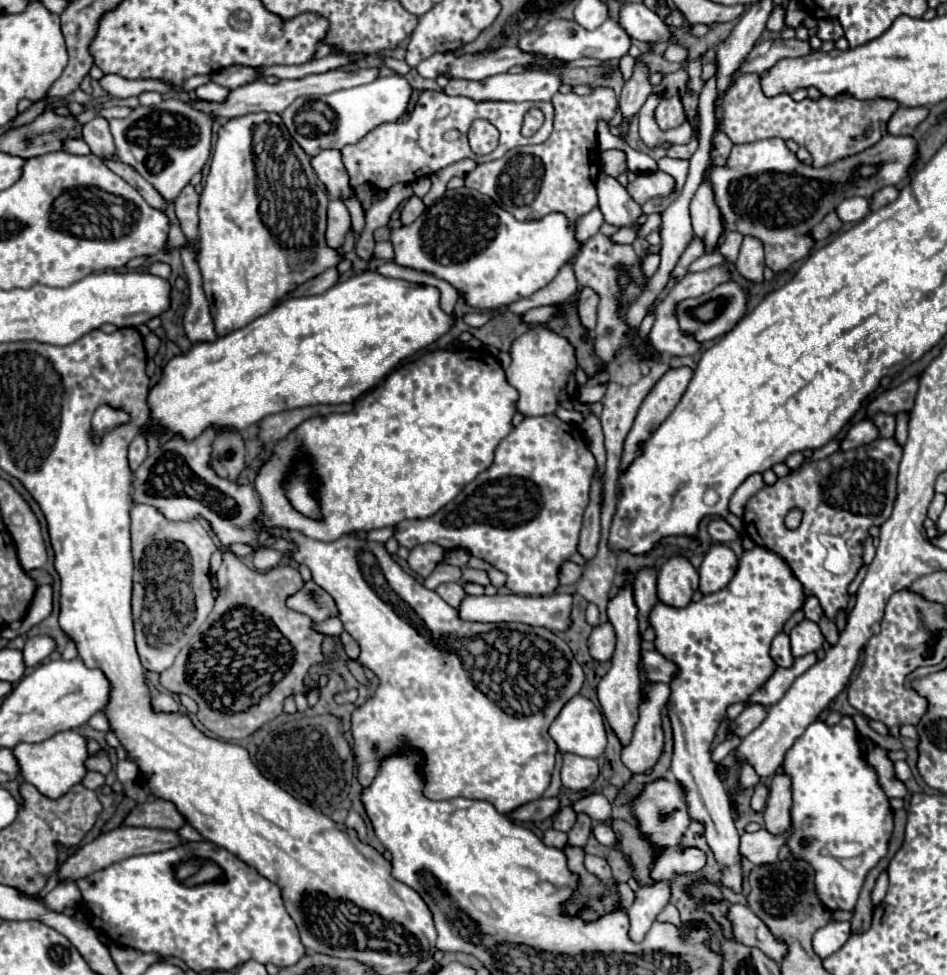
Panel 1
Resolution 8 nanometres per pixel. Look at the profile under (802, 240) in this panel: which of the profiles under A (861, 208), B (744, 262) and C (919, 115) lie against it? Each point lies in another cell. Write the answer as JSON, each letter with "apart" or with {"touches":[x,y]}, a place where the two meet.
{"A":{"touches":[851,196]},"B":{"touches":[759,242]},"C":{"touches":[897,135]}}

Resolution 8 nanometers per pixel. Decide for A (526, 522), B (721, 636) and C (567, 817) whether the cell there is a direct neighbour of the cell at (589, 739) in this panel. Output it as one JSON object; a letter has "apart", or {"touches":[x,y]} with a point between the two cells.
{"A":"apart","B":"apart","C":"apart"}

